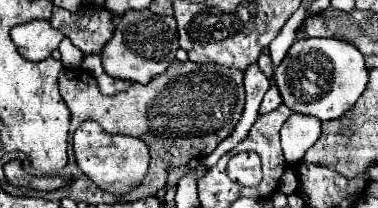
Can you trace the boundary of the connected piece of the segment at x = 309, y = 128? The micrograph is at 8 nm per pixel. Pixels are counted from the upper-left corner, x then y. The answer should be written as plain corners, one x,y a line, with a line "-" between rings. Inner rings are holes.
291,113
281,127
281,149
287,165
297,165
305,151
317,143
321,135
321,121
307,115

